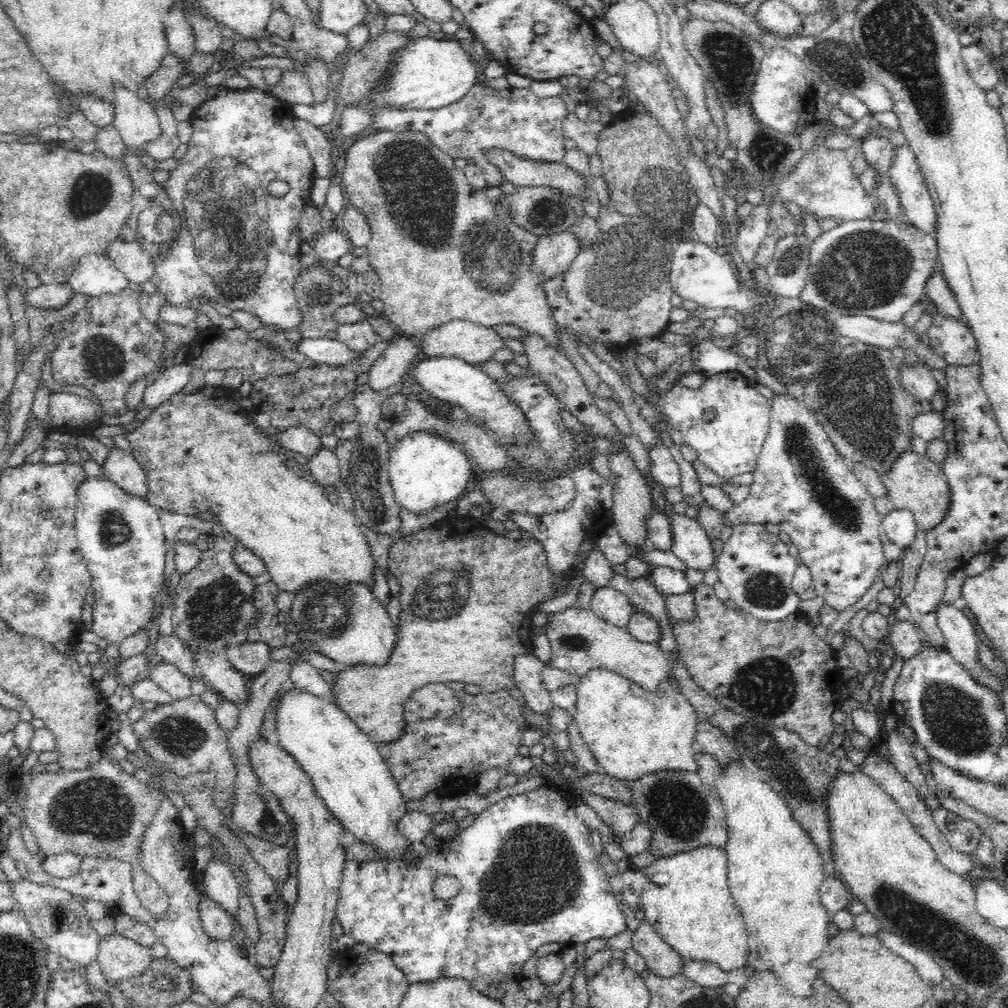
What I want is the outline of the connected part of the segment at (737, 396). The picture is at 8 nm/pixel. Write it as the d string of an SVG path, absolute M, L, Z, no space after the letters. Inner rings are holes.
M737 371L719 373L708 377L708 381L698 389L677 385L666 396L659 397L655 401L655 406L659 414L663 414L667 418L668 424L672 424L672 428L680 432L684 443L696 451L697 459L705 464L706 468L721 477L730 478L756 470L759 455L769 434L772 414L771 401L756 390L754 384L754 381ZM708 408L715 410L715 417L712 421L706 421L702 417L702 413Z

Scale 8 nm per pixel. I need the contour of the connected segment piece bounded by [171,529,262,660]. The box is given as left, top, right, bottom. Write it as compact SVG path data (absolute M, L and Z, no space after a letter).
M226 529L223 533L223 536L215 536L214 547L201 554L194 570L181 574L175 592L171 616L173 632L185 644L193 660L203 651L209 654L226 651L235 642L233 637L238 632L246 633L262 618L262 613L255 607L257 585L254 577L240 570L232 556L239 540Z

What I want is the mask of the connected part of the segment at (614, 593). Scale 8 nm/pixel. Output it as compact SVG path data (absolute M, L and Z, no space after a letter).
M602 588L594 593L590 602L592 612L600 620L625 628L632 616L630 599L622 592L612 588Z

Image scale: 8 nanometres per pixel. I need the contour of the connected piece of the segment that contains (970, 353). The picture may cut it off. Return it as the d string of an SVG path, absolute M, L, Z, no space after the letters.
M939 313L926 333L927 342L948 365L977 364L977 343L961 319Z

